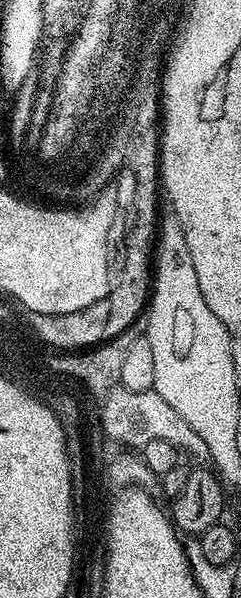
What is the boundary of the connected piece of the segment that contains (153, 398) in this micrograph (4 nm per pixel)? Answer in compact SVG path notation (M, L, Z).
M118 385L104 396L103 402L105 404L99 407L101 429L110 440L113 438L115 442L122 443L125 446L122 448L140 449L147 445L147 441L171 441L178 452L208 456L203 437L199 437L199 433L195 433L195 429L191 429L191 425L187 425L187 421L183 421L183 417L179 417L179 413L175 413L175 409L171 409L171 405L167 405L156 391L131 393L131 389Z

